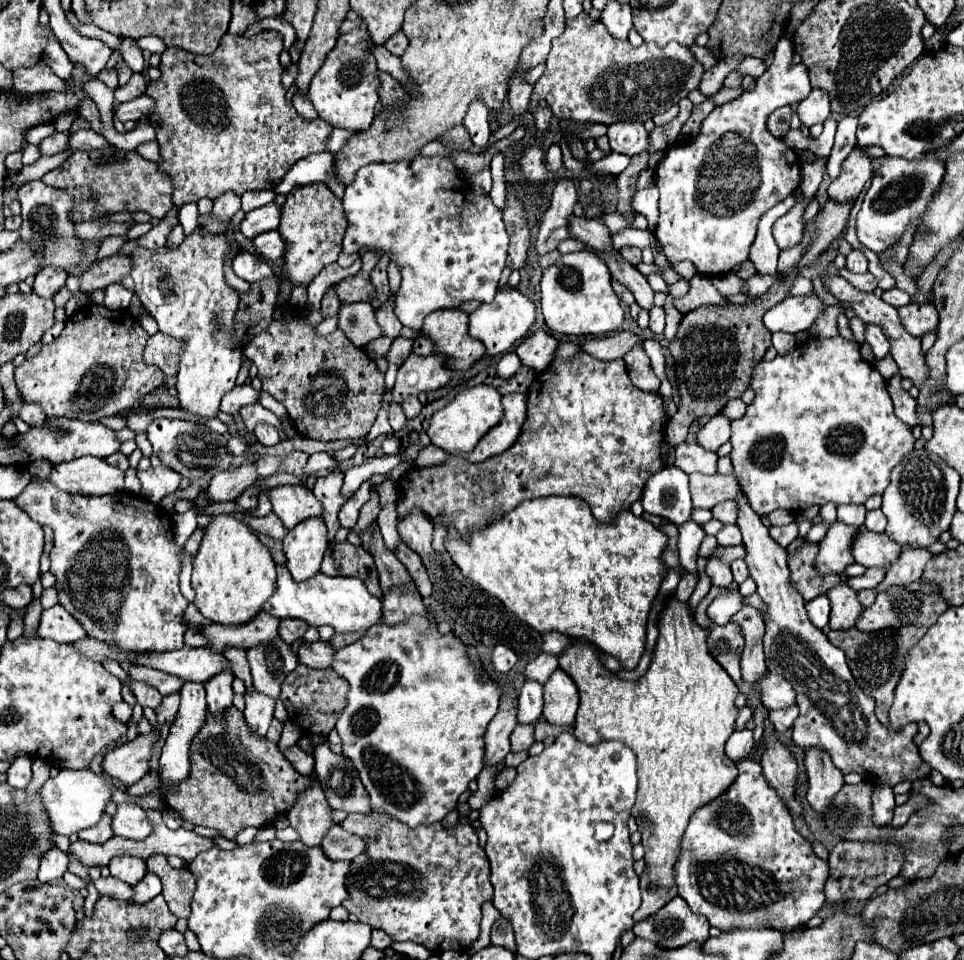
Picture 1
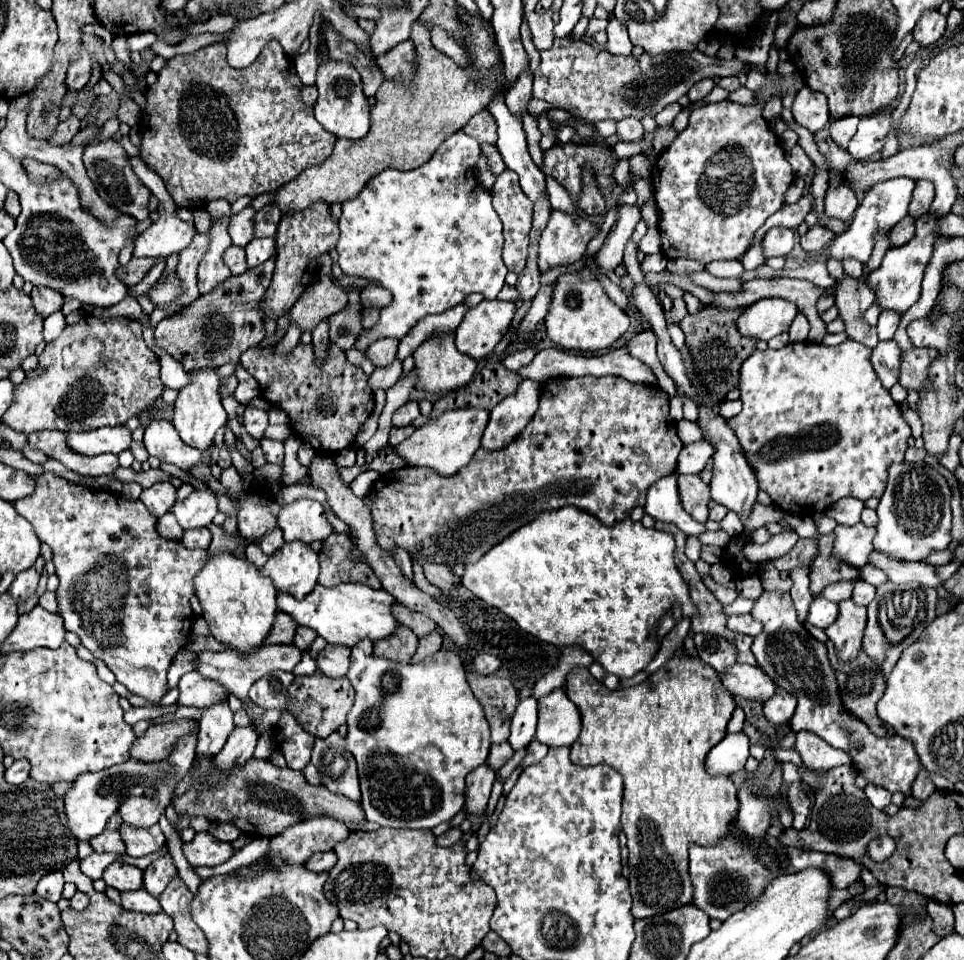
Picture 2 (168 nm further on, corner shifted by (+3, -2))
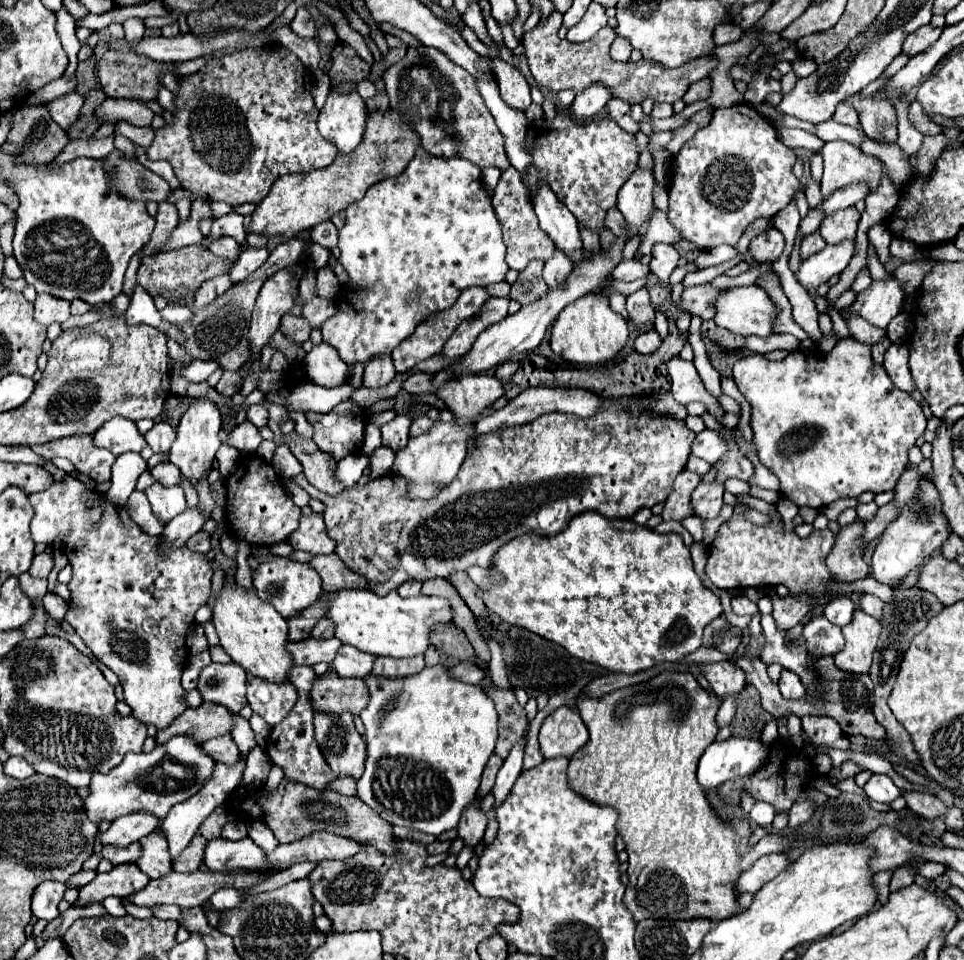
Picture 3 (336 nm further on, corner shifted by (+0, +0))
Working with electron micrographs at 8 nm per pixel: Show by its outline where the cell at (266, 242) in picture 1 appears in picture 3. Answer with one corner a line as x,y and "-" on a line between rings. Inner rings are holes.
246,247
240,255
240,259
232,265
230,269
230,279
232,283
244,281
250,273
254,273
270,255
268,247

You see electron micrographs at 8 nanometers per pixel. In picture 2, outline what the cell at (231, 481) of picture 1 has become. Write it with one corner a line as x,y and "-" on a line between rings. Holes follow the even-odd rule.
211,489
193,491
187,499
177,501
173,505
173,515
177,517
183,529
199,529
207,527
217,513
217,497

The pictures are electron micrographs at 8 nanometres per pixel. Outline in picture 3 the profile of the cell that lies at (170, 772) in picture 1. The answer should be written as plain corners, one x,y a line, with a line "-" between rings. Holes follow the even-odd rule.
146,811
130,813
130,815
116,819
116,823
112,823
108,831
100,833
100,839
102,843
126,847
134,841
140,841
148,833
152,833
158,825
160,825
160,819
156,819
156,815
152,813
146,813

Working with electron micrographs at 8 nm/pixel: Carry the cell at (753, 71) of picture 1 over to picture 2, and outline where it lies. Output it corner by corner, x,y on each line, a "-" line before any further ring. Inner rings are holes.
569,37
555,39
553,47
547,51
541,51
541,63
535,71
533,79
533,97
543,99
551,103
557,109
567,109
573,113
575,119
583,119
591,125
595,125
601,119
615,119
619,113
633,115
641,119
643,115
655,117
665,105
675,103
681,95
687,95
687,91
693,87
693,83
705,79
705,77
727,77
727,75
737,75
745,63
739,59
719,59
719,57
707,57
701,51
691,51
691,53
669,53
669,55
659,55
659,57
649,57
643,53
641,57
621,57
621,55
611,55
603,49
595,49
589,43
581,41
571,41

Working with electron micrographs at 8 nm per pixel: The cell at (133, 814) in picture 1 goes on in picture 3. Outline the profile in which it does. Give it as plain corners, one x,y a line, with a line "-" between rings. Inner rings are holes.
152,831
144,839
140,839
142,855
138,857
136,865
150,877
158,879
172,871
172,859
168,855
168,843
160,831

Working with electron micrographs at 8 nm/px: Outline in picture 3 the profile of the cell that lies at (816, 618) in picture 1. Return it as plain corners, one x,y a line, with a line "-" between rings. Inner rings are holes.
840,595
840,597
836,597
834,601
830,601
830,603
826,605
824,617
826,617
830,623
842,627
842,625
846,625
846,623
852,621
854,609
856,609
856,605
854,605
848,597

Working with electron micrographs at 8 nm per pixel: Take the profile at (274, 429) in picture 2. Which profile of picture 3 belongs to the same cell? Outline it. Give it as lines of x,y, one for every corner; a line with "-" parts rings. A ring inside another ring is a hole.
244,421
242,425
236,425
234,431
226,437
226,445
236,447
238,451
256,451
256,447
260,445
262,435
260,429
248,421

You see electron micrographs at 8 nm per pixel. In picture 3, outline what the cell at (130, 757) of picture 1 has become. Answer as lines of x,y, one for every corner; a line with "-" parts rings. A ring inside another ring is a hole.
202,703
198,709
186,709
184,715
178,715
170,727
162,729
156,733
156,743
166,743
170,741
172,737
176,735
186,735
186,737
192,737
196,743
204,743
216,735
226,735
232,731
232,725
234,725
234,713
230,713
226,707
220,707
216,703

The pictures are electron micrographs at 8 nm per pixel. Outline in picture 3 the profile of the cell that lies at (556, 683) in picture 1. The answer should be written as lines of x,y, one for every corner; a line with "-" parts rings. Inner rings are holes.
558,707
540,727
540,749
546,759
572,757
588,741
588,729
572,707

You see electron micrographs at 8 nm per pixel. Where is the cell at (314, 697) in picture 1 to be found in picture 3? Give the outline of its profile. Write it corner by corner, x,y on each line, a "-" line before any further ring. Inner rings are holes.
328,669
324,675
316,677
312,691
310,691
310,703
316,713
342,715
348,711
352,715
358,715
368,703
368,687
364,685
362,679
344,679
344,677
336,675
332,669

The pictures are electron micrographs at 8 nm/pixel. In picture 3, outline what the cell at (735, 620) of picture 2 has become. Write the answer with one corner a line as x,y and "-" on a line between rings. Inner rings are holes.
738,595
738,597
732,597
732,611
736,615
748,615
748,617
754,617
754,615
760,615
760,609
756,607
756,603
748,601
746,597

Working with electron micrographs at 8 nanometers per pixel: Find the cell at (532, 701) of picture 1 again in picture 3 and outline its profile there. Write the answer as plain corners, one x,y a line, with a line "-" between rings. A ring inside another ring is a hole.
520,737
518,743
512,747
510,755
506,757
502,769
498,771
498,777
496,777
496,785
492,789
496,801
494,801
494,807
498,807
500,803
504,803
506,795
510,793
514,781
518,779
520,771
522,771
522,757
524,757
524,747
526,747
526,737

